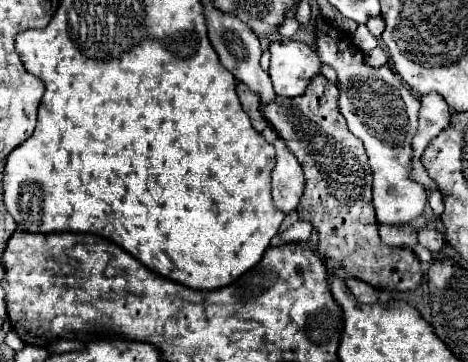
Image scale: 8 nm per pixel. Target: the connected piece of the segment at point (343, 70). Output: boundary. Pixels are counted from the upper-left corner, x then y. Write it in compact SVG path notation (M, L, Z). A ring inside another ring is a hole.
M324 24L320 28L318 36L320 38L316 38L316 46L318 46L320 60L338 72L340 112L346 118L350 132L364 142L364 148L368 154L368 162L370 162L370 168L374 174L372 186L374 186L374 210L376 210L378 222L388 224L388 226L396 226L396 224L408 224L408 222L416 220L424 212L424 206L428 202L428 194L426 194L424 186L410 178L410 172L412 172L412 138L414 138L416 128L418 128L420 100L402 84L402 80L392 72L392 68L388 64L380 66L380 68L370 68L364 62L364 54L352 44L352 38L348 34L344 34L340 28Z

